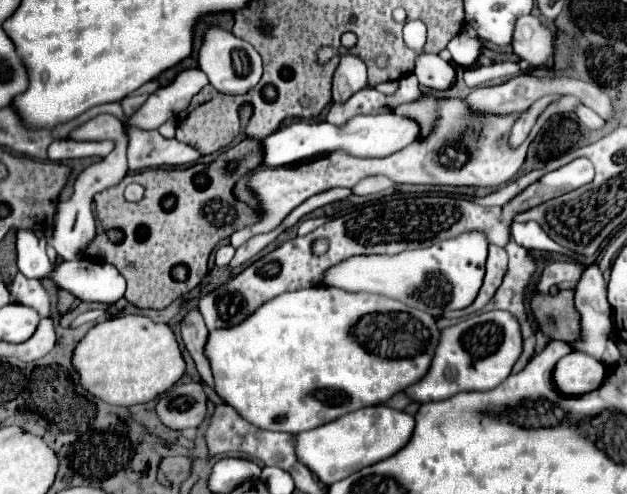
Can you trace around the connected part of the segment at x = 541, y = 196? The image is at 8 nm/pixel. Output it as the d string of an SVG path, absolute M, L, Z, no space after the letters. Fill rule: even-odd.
M576 158L570 164L542 176L538 182L530 184L526 190L516 194L510 204L502 208L502 220L512 224L514 216L540 206L552 198L558 198L574 188L588 184L594 178L594 166L586 158Z

